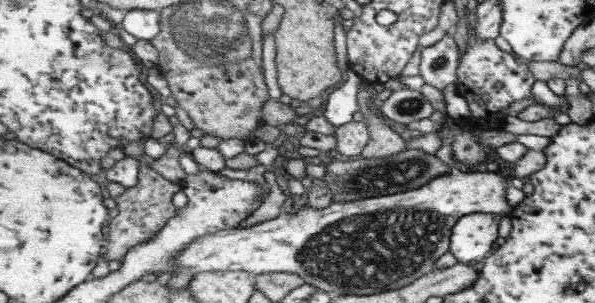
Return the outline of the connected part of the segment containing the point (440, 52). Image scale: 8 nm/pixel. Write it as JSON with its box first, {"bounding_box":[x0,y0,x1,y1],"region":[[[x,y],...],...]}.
{"bounding_box":[421,35,458,91],"region":[[[443,35],[434,45],[423,48],[421,76],[427,80],[427,84],[439,91],[443,90],[443,86],[455,82],[458,56],[453,37]]]}

